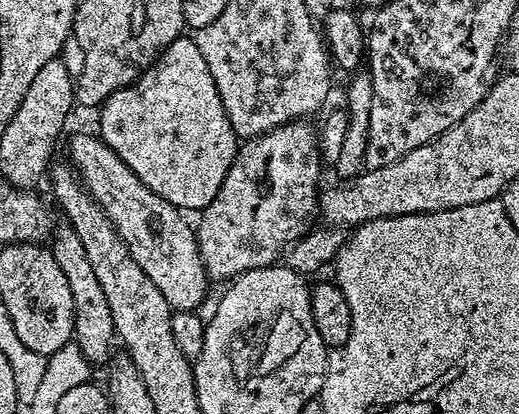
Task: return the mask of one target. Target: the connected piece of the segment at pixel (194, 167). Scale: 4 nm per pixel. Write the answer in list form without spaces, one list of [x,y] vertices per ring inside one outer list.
[[[183,36],[172,40],[172,44],[168,44],[168,48],[142,73],[142,77],[133,86],[125,86],[123,90],[112,95],[107,102],[102,103],[100,113],[102,113],[102,131],[100,131],[102,141],[110,145],[112,152],[116,152],[116,156],[120,156],[120,160],[124,160],[124,164],[128,164],[132,172],[136,172],[136,176],[140,176],[140,180],[148,184],[152,192],[156,192],[156,196],[168,200],[168,204],[177,206],[183,212],[191,212],[190,210],[201,212],[208,204],[212,204],[216,192],[220,192],[220,184],[224,184],[224,176],[228,176],[228,168],[232,160],[238,154],[240,142],[224,112],[224,104],[220,100],[216,80],[212,80],[212,72],[208,72],[208,64],[204,64],[204,56],[200,56],[200,48],[193,37]]]

